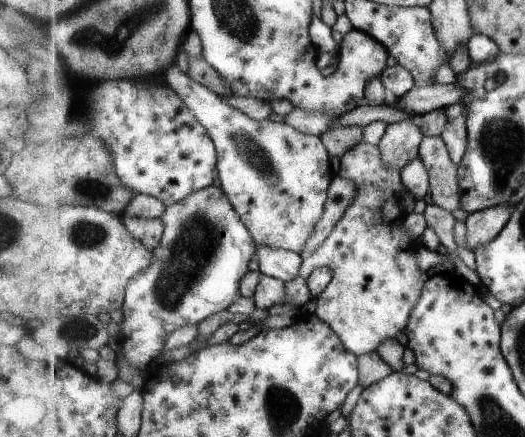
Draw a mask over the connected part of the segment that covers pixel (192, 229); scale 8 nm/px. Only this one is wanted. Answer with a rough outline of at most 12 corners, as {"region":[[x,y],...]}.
{"region":[[222,185],[167,207],[117,337],[137,370],[227,310],[256,240]]}

